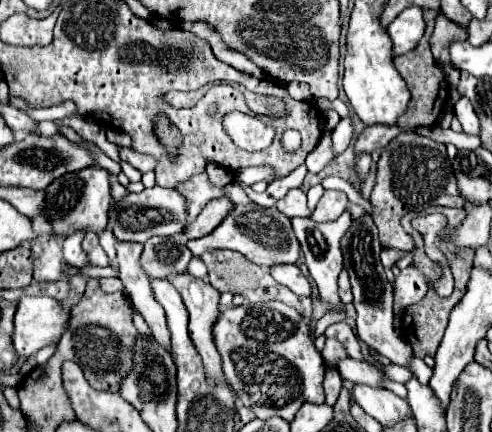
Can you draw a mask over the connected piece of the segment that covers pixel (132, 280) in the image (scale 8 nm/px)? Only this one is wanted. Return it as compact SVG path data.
M118 242L116 244L116 259L118 266L120 266L120 280L122 280L126 296L138 308L138 312L144 316L146 324L152 328L154 338L166 350L170 350L164 308L156 302L156 298L152 294L150 278L148 278L148 274L144 274L142 266L140 266L142 250L142 244L130 244L130 242Z

